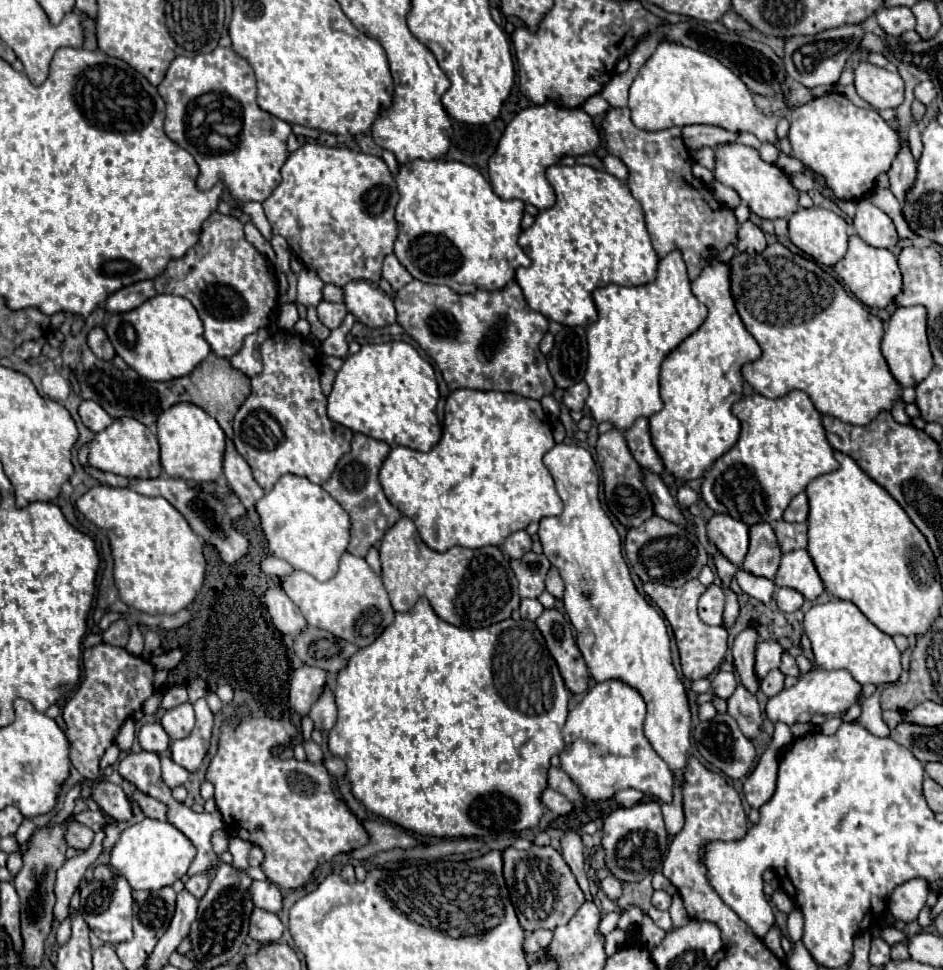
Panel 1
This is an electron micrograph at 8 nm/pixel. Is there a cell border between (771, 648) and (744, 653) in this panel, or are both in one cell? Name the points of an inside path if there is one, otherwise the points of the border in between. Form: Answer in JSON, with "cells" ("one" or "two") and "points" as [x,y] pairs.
{"cells":"two","points":[[757,643],[754,662],[754,672],[756,678],[758,678],[758,682],[760,683]]}

